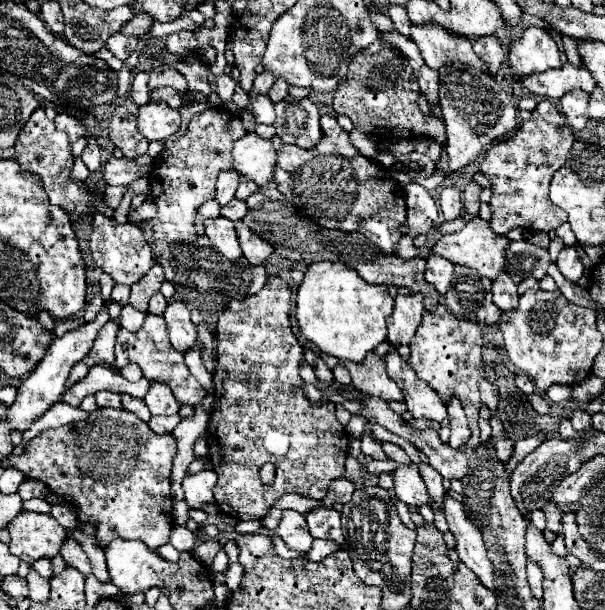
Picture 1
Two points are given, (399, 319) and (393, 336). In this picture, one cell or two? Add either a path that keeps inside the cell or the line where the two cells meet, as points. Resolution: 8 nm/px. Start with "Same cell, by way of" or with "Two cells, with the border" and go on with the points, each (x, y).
Same cell, by way of (396, 328)

